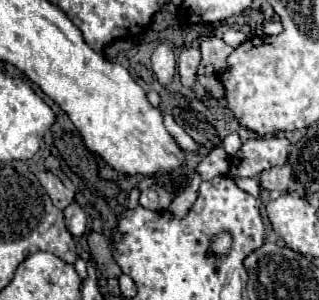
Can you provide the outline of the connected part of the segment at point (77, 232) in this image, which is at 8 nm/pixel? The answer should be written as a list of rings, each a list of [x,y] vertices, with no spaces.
[[[77,202],[69,204],[63,212],[65,212],[65,224],[67,224],[69,232],[75,238],[83,238],[85,236],[85,224],[87,224],[87,220],[85,220],[83,210],[77,206]]]

